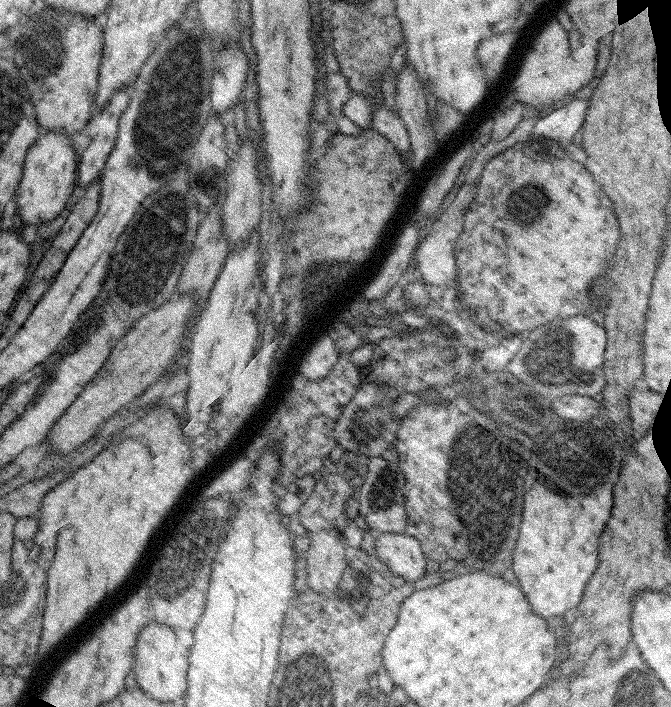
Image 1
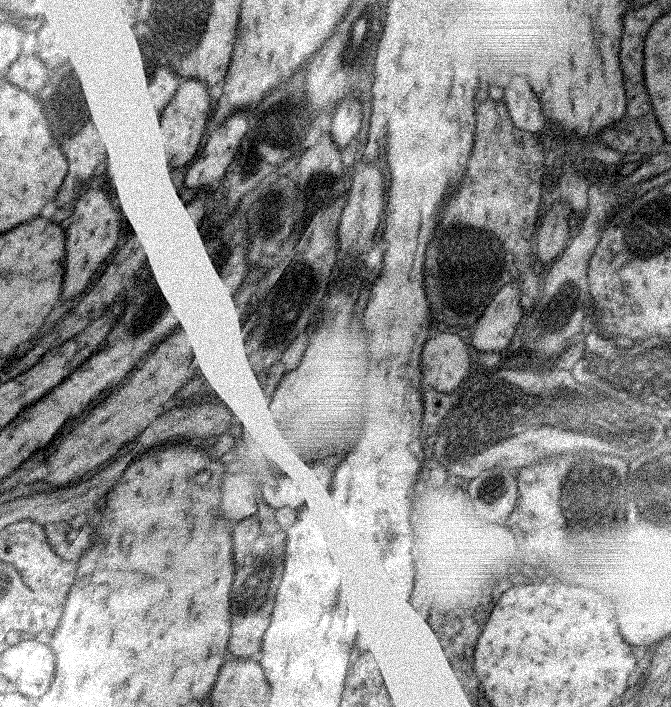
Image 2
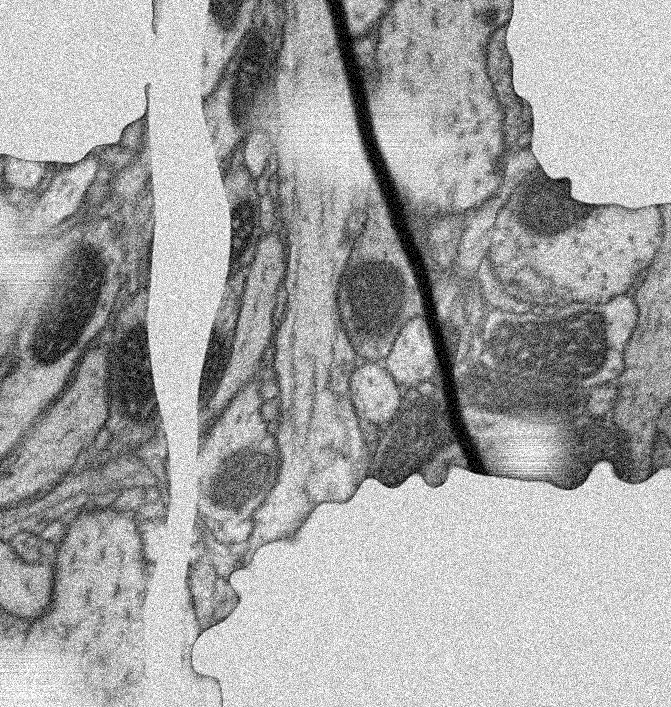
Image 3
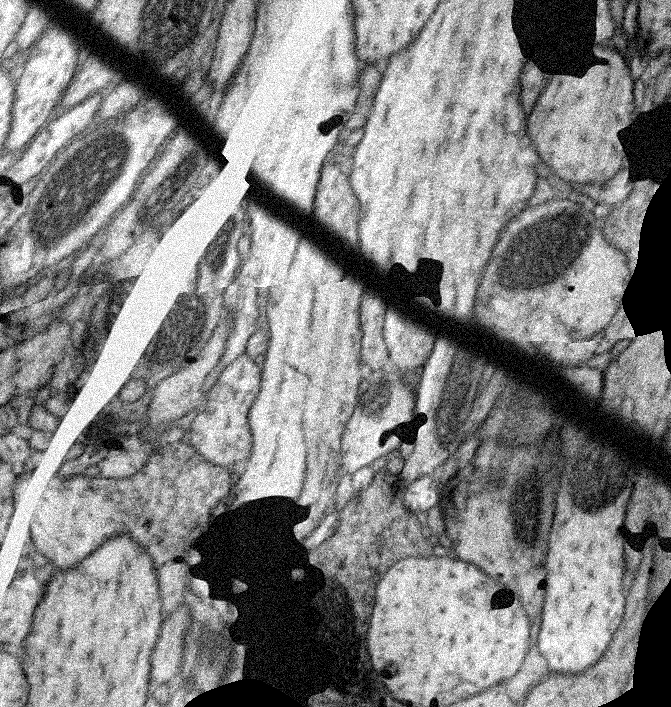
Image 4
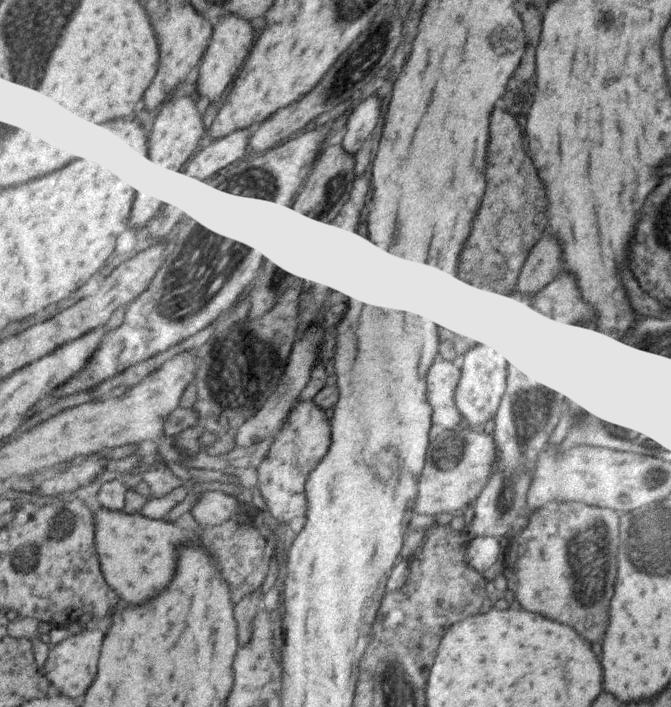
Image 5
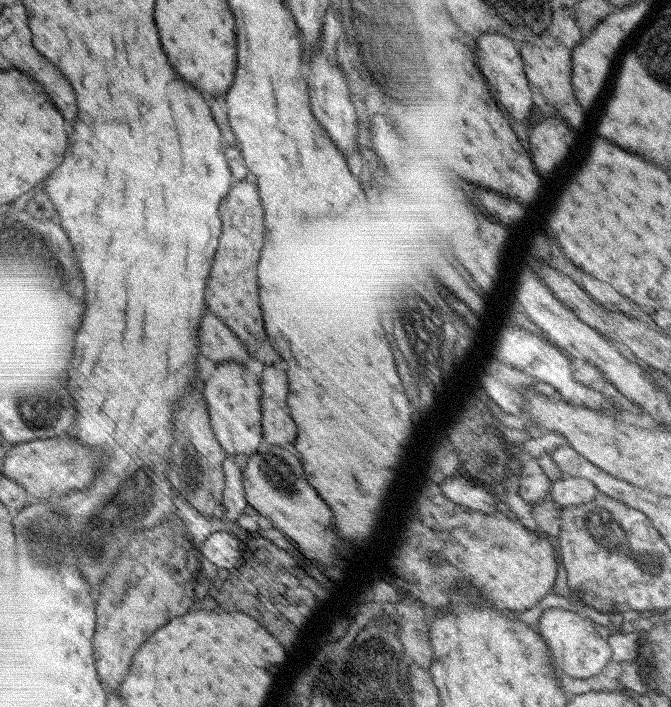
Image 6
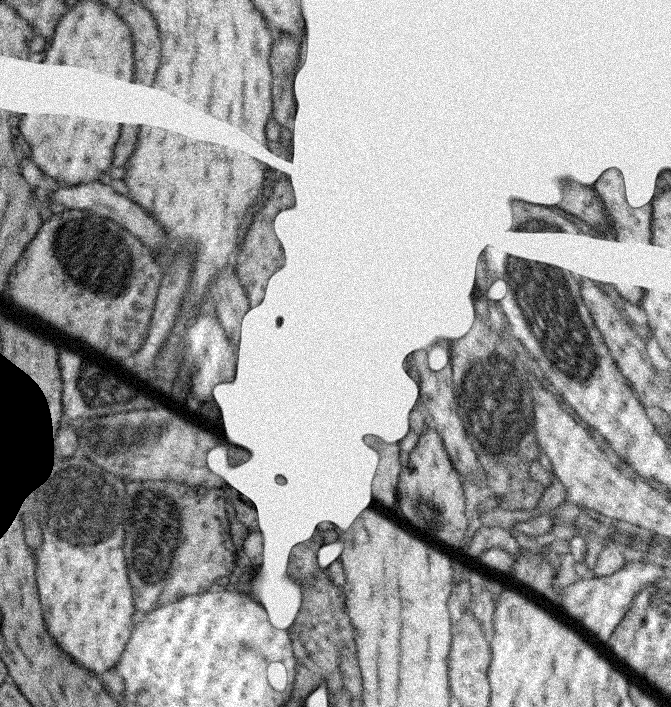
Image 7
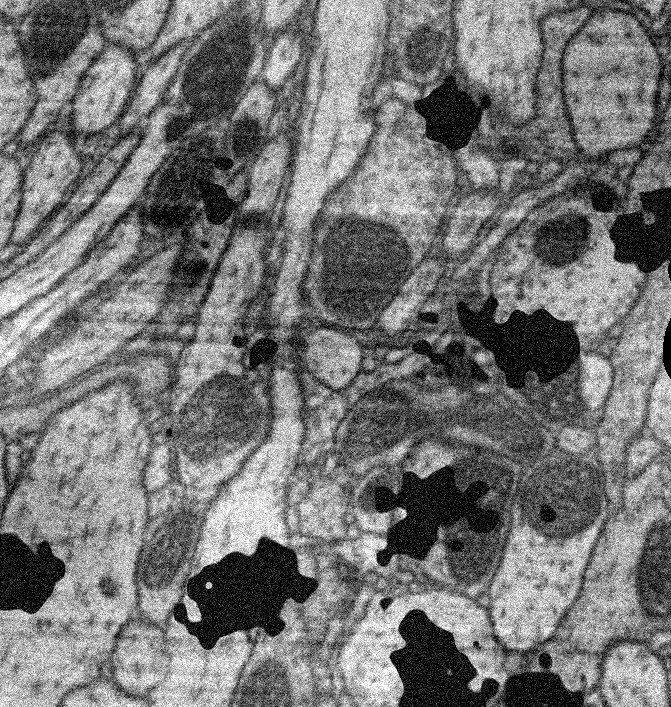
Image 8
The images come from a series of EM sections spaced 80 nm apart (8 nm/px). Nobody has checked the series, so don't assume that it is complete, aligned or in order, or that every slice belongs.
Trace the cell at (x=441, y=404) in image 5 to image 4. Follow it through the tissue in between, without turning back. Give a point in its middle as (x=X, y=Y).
(x=372, y=306)

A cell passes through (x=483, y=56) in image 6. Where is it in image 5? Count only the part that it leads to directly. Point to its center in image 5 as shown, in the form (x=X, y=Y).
(x=234, y=37)

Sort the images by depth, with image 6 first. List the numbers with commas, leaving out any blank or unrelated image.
6, 4, 5, 7, 3, 2, 8, 1

